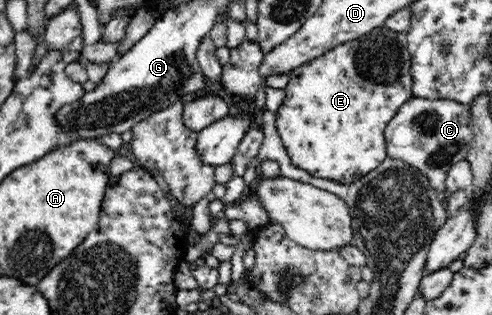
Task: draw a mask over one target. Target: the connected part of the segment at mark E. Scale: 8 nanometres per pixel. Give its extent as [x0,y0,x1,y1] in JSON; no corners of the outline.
[276,27,414,184]

